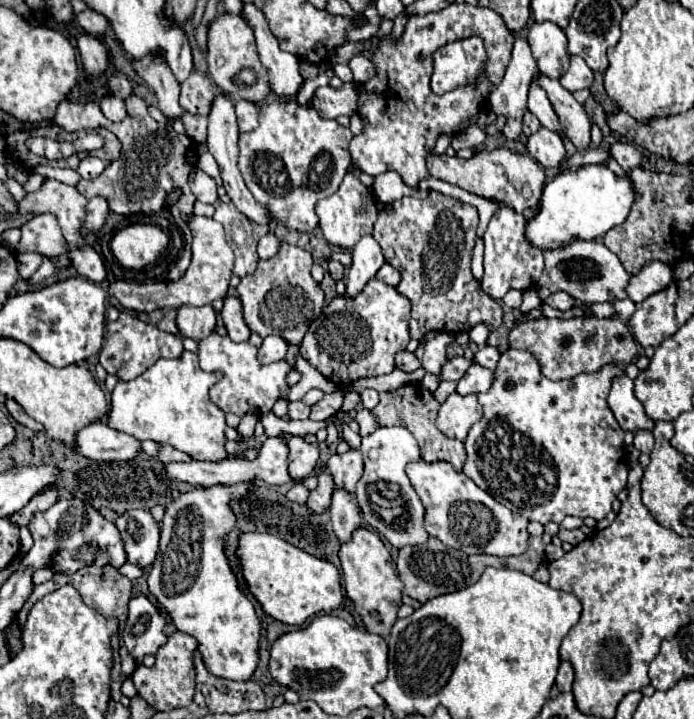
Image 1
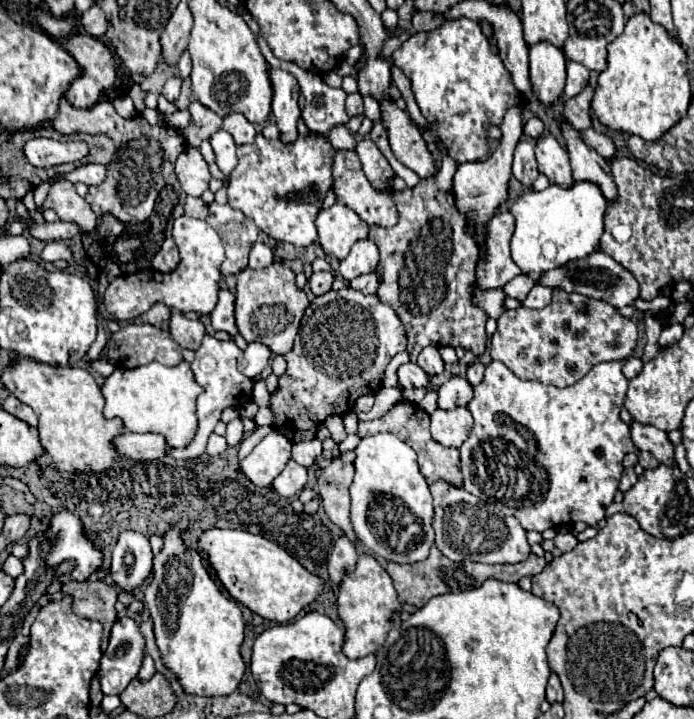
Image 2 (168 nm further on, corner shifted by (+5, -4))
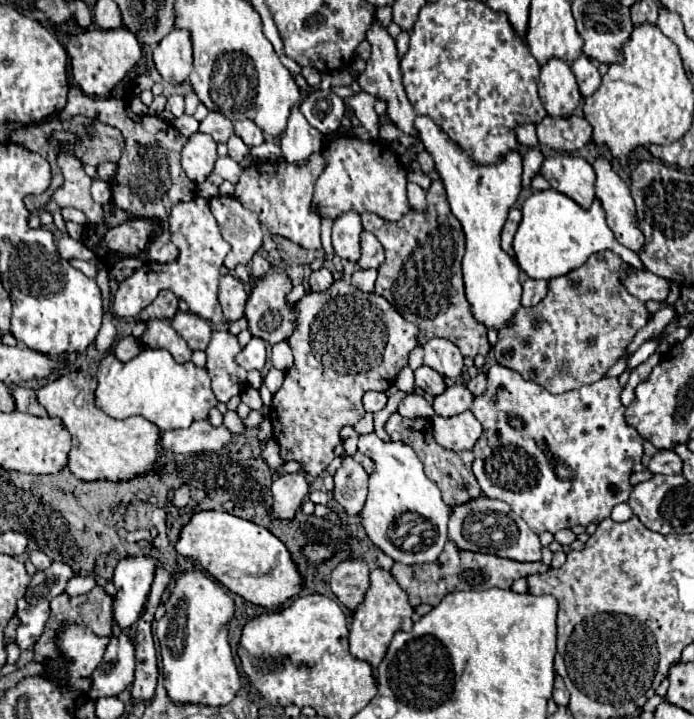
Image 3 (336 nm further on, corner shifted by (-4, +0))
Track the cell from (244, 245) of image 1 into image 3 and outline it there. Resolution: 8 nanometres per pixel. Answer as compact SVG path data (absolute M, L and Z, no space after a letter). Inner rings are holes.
M215 196L209 200L209 206L221 226L223 238L231 244L231 252L225 258L225 268L233 272L237 264L247 266L263 242L257 214L243 208L235 196Z

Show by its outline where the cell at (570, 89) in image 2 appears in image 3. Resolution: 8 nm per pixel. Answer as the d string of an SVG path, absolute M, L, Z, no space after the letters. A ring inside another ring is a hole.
M579 56L573 64L571 64L573 74L577 76L577 84L579 84L579 92L583 96L591 96L599 84L601 84L601 74L597 70L597 66L587 58L587 56Z

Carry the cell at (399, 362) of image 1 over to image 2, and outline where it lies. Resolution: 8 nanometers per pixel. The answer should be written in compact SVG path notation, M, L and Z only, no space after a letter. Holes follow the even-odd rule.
M412 362L398 368L398 380L402 388L426 388L430 384L430 376Z

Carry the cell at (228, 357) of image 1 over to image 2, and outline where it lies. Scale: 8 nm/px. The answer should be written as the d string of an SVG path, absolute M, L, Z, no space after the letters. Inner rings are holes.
M208 334L204 336L200 348L196 350L196 358L192 362L192 372L194 372L198 384L204 388L204 394L198 396L198 432L196 432L194 440L186 448L174 448L174 450L170 448L168 456L188 460L188 458L196 458L196 456L204 454L206 452L206 440L212 434L216 422L220 420L222 410L228 408L228 406L240 408L244 402L250 400L254 380L250 380L250 378L246 378L244 374L238 372L236 360L238 360L240 354L242 354L242 350L232 340L220 342L214 336L208 336Z

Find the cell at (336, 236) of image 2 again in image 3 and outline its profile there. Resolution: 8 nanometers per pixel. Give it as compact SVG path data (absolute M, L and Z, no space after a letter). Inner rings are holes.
M343 212L333 222L333 248L339 258L347 258L349 262L359 260L359 236L363 232L361 214L359 212Z

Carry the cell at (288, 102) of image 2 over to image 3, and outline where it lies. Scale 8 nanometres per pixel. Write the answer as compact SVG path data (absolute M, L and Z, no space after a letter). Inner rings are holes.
M293 106L289 124L279 138L279 144L281 144L281 156L287 162L301 164L311 152L323 150L325 134L321 134L317 128L311 128L311 124L301 114L299 106Z

